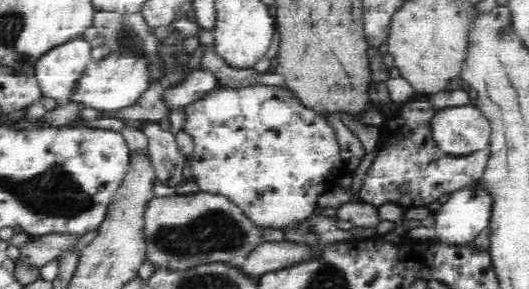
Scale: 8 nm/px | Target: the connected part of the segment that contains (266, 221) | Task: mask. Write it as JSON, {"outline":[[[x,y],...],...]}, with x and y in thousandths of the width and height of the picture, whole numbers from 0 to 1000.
{"outline":[[[414,298],[348,370],[344,453],[367,491],[363,619],[382,664],[416,671],[442,699],[482,789],[531,789],[599,727],[599,692],[635,644],[652,571],[637,450],[614,401],[580,370],[556,322],[520,298]]]}

